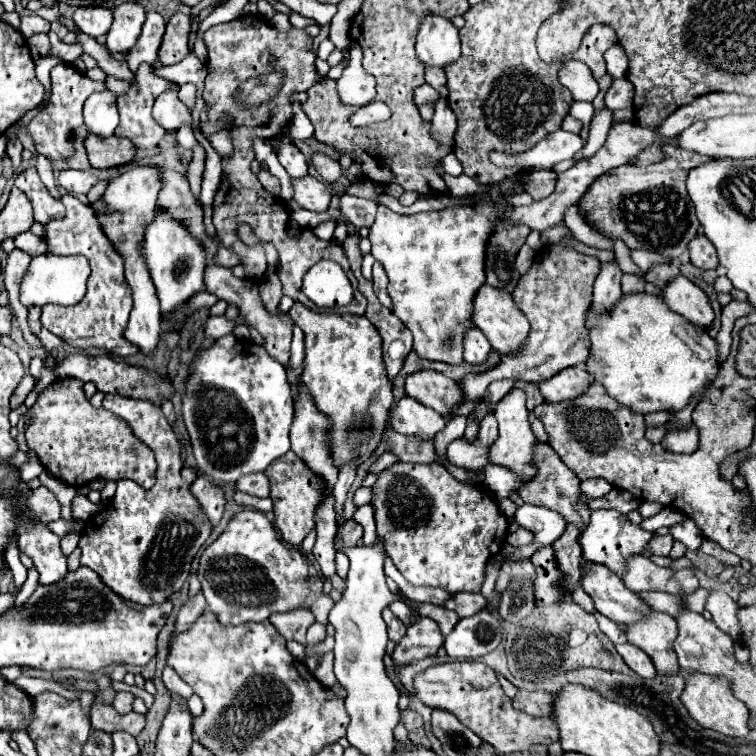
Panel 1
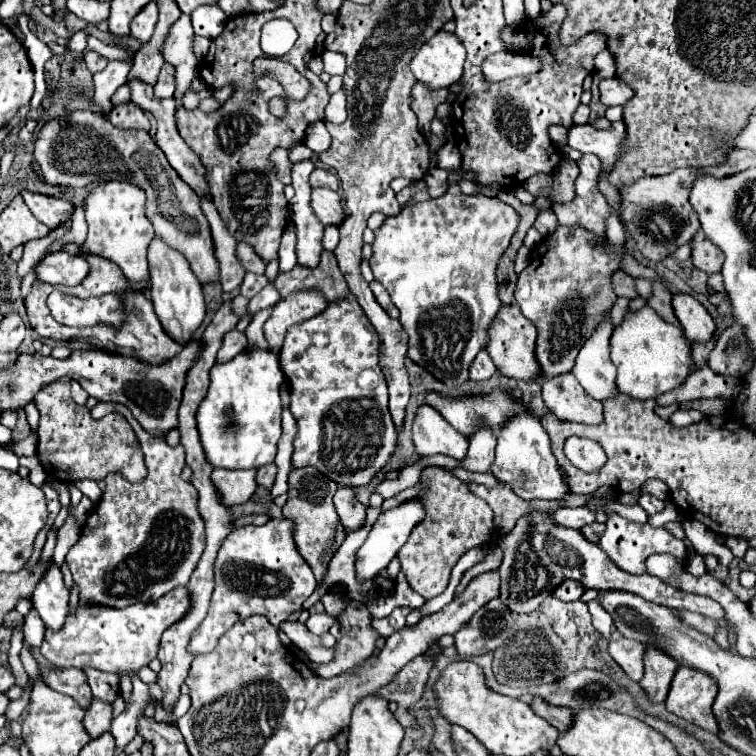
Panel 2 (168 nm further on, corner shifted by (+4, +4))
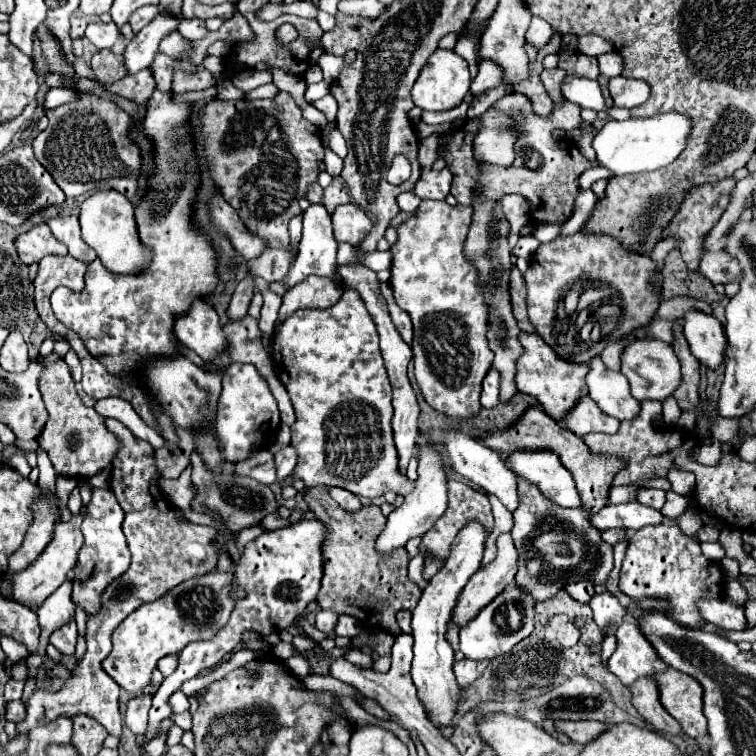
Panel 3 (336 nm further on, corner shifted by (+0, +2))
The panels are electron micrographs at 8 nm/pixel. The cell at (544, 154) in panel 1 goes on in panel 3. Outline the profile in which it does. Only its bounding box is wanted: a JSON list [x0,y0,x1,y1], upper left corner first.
[594,112,692,176]

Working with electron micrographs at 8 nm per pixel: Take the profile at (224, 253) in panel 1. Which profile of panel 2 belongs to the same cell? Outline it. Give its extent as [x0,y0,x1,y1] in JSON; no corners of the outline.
[236,242,266,274]

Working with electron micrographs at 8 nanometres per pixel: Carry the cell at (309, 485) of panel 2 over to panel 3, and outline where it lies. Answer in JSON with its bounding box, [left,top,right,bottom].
[304,486,422,636]

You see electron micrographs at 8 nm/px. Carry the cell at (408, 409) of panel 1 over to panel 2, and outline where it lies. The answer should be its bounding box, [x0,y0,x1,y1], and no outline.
[412,404,468,460]

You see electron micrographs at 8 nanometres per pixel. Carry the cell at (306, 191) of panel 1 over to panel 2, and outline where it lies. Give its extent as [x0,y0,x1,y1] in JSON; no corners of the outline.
[310,188,346,224]

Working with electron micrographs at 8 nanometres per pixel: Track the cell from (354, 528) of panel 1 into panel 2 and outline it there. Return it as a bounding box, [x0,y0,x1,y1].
[334,486,366,532]

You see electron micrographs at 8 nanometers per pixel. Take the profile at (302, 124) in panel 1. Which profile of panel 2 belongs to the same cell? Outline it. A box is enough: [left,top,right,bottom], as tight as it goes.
[304,122,330,154]

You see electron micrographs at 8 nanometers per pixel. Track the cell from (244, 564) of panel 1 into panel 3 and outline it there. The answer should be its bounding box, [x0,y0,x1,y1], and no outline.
[142,520,328,746]

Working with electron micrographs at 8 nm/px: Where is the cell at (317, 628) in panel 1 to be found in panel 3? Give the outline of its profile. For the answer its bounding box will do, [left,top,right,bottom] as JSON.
[316,610,338,632]

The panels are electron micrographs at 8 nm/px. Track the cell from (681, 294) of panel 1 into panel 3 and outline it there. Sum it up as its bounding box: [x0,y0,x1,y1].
[682,310,728,370]

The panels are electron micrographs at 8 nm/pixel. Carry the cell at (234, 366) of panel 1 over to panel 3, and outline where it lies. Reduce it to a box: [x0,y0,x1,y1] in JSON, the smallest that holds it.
[216,364,280,464]

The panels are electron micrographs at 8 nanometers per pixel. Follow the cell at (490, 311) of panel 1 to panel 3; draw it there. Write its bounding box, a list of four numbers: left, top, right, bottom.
[516,332,588,422]

